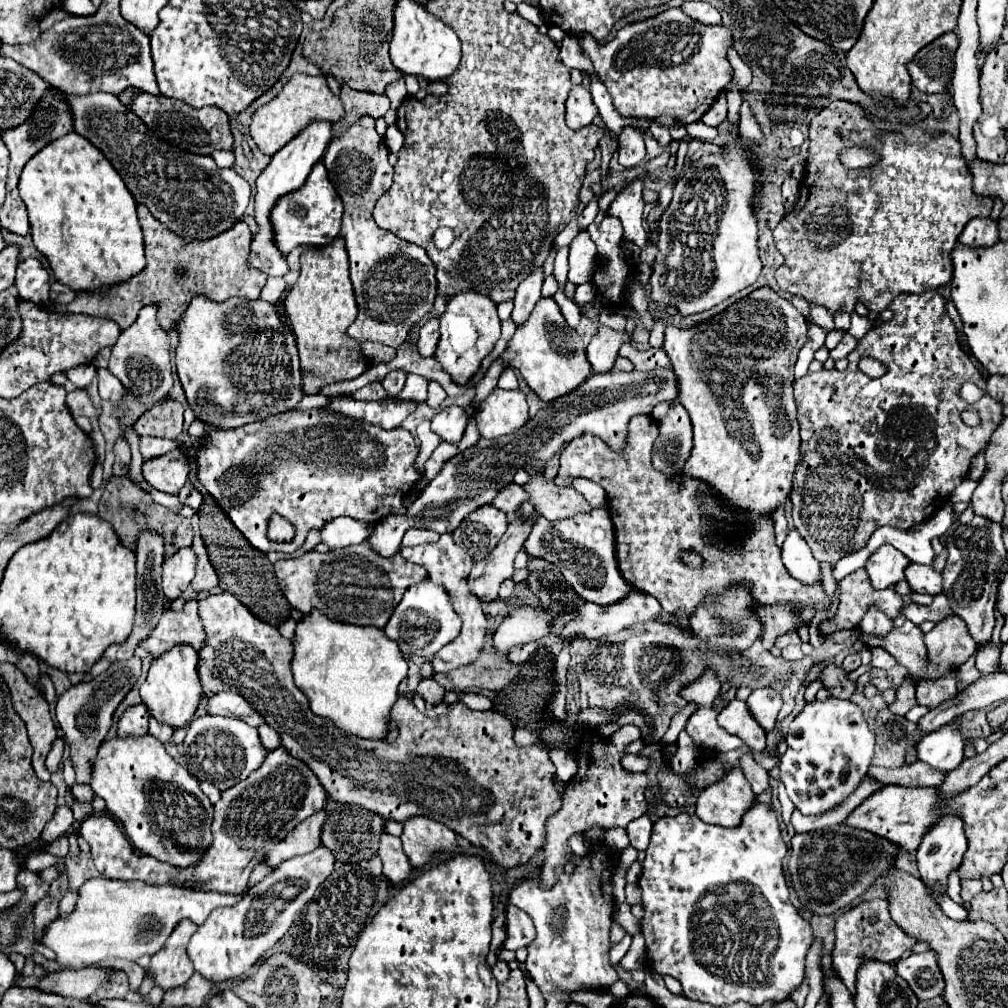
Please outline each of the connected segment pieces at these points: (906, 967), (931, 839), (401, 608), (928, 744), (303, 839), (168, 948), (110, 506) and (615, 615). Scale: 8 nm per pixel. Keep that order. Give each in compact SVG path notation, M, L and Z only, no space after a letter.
M931 951L911 955L897 961L897 975L903 977L919 999L931 999L943 995L943 975L937 965L937 957Z
M955 813L939 817L939 821L923 835L923 841L917 849L921 879L927 885L939 881L945 887L949 871L961 865L965 851L967 837L963 833L961 817Z
M425 577L419 585L413 585L405 591L401 603L395 607L389 623L385 625L385 635L393 641L397 641L399 649L405 655L421 655L431 657L435 655L443 645L453 641L461 631L461 617L451 609L451 595L443 591L443 585L431 581Z
M943 725L935 733L923 737L917 745L917 759L939 769L939 773L951 773L963 763L965 739L959 735L957 725Z
M323 809L321 813L313 813L309 819L299 823L275 849L267 853L265 863L275 869L285 859L313 851L321 843L321 829L323 829L323 823L327 821L327 813L329 811Z
M181 921L161 951L157 951L147 967L147 975L155 977L155 983L165 991L183 985L193 975L191 959L187 957L187 941L195 933L197 925L193 921Z
M111 477L105 491L103 491L103 497L99 501L99 517L109 521L121 543L135 549L135 541L137 541L137 533L141 529L157 529L163 533L165 537L165 557L173 555L175 551L179 551L181 547L187 547L191 545L191 539L193 539L193 529L191 529L191 521L187 517L181 517L165 507L161 507L159 503L149 503L143 499L143 491L129 479L129 477Z
M631 591L627 597L623 597L623 601L617 601L615 605L595 605L595 603L583 603L577 615L561 615L555 621L555 627L551 629L551 633L561 631L565 639L569 637L595 637L601 639L603 635L611 635L617 631L623 631L627 627L631 627L633 623L647 623L647 621L659 621L659 613L661 613L661 605L655 597L651 597L649 593L643 591Z

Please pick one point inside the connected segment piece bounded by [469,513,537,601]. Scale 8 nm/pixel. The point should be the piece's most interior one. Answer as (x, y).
(486, 577)

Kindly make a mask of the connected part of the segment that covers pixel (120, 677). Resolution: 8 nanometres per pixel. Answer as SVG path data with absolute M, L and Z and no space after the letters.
M131 657L129 661L113 663L105 673L101 673L99 677L95 677L87 683L73 685L59 697L55 715L57 715L59 727L63 729L65 739L69 743L69 749L71 749L69 757L71 757L79 783L89 783L91 761L95 759L97 747L101 745L101 741L105 739L105 735L111 727L111 715L117 709L117 705L121 703L121 699L129 693L129 689L137 683L139 675L141 675L141 659Z

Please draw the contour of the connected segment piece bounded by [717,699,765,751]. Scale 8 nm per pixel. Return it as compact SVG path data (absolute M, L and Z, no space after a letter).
M729 701L727 707L717 715L717 723L731 735L737 735L745 741L745 745L751 751L763 751L765 749L765 731L755 723L751 717L745 701Z

